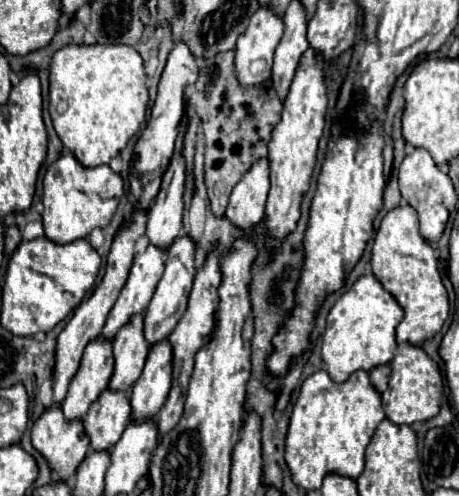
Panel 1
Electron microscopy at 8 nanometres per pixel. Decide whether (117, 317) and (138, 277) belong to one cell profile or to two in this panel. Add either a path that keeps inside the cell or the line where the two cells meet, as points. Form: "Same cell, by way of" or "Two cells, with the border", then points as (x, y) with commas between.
Same cell, by way of (125, 308)

